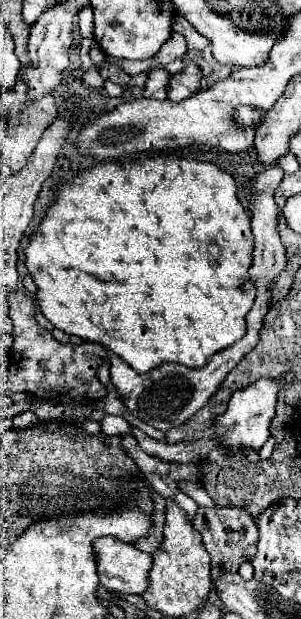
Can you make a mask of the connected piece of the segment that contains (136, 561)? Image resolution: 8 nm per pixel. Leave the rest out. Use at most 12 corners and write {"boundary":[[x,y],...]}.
{"boundary":[[115,537],[95,541],[105,589],[143,595],[153,557]]}

